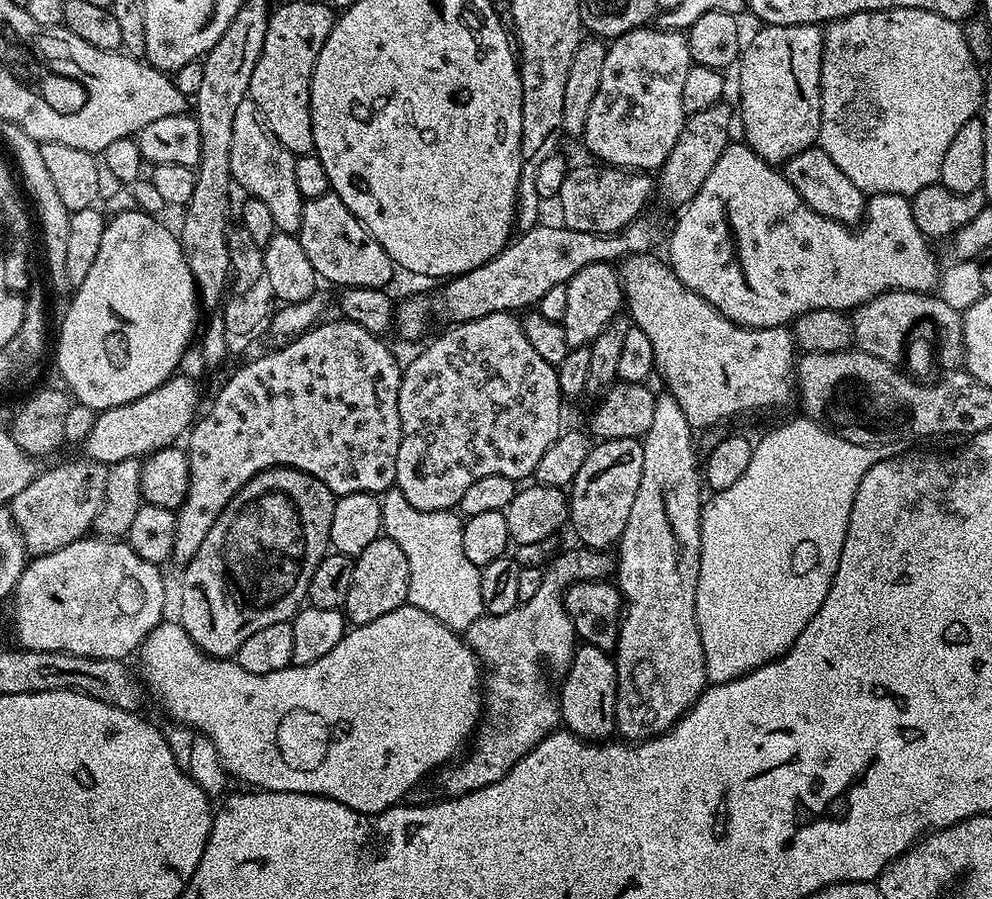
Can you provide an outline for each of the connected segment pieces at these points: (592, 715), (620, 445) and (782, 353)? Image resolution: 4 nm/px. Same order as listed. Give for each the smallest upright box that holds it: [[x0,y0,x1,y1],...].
[[558,644,616,742],[570,438,644,550],[619,252,798,429]]

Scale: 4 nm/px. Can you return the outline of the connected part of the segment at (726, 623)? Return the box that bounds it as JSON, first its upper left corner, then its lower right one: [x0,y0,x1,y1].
[696,418,878,684]

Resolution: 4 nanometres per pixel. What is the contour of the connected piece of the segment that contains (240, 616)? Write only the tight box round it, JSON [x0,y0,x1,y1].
[178,467,333,654]

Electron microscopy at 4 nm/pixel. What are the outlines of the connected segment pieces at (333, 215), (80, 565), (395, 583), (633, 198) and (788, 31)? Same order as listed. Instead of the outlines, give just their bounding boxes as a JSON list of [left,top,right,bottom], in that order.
[[298,190,394,289],[12,538,165,660],[342,534,410,625],[558,163,654,236],[738,24,824,166]]

